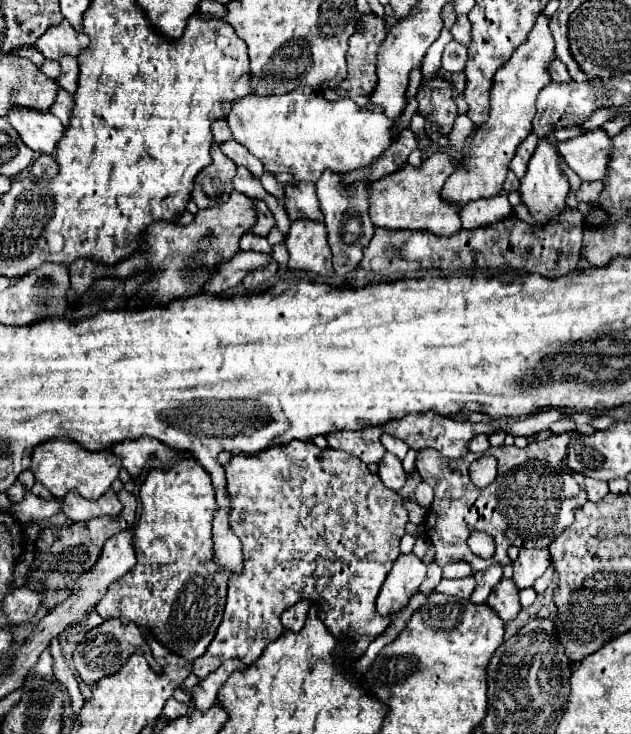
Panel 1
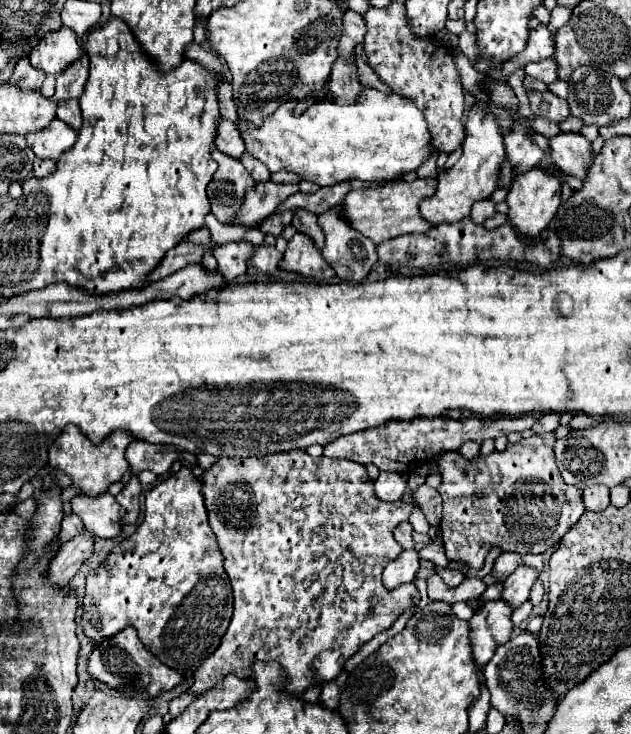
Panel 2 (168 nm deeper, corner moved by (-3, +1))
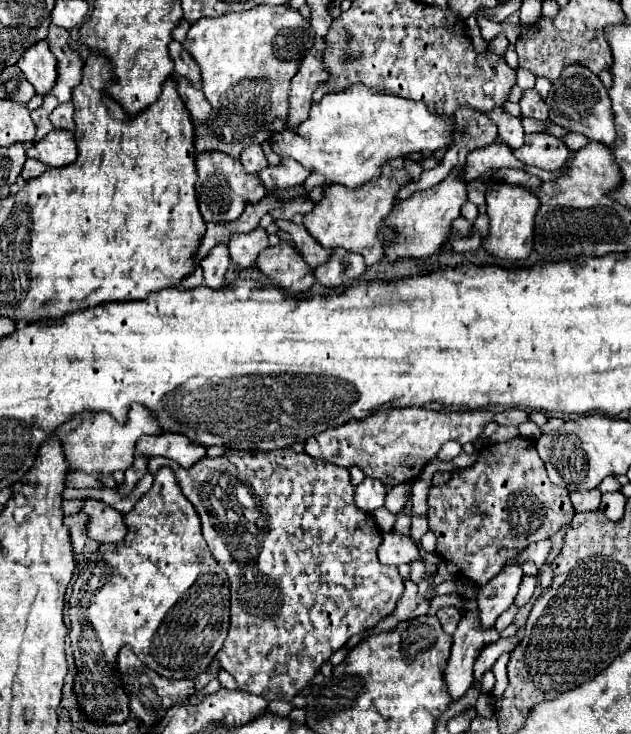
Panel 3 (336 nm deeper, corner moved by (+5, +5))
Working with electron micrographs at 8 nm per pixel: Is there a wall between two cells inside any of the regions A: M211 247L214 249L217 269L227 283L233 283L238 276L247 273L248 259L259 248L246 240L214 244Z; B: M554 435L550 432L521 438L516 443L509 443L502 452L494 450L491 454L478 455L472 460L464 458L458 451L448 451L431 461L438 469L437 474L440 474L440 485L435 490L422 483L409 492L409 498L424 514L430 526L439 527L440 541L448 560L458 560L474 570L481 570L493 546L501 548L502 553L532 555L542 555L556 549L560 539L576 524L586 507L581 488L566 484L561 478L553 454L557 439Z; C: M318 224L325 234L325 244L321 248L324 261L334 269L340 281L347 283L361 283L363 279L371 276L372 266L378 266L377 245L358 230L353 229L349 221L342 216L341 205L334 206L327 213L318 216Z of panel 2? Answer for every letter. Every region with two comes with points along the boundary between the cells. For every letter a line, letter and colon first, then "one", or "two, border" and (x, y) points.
A: one
B: two, border (437, 489), (442, 500), (439, 526)
C: one

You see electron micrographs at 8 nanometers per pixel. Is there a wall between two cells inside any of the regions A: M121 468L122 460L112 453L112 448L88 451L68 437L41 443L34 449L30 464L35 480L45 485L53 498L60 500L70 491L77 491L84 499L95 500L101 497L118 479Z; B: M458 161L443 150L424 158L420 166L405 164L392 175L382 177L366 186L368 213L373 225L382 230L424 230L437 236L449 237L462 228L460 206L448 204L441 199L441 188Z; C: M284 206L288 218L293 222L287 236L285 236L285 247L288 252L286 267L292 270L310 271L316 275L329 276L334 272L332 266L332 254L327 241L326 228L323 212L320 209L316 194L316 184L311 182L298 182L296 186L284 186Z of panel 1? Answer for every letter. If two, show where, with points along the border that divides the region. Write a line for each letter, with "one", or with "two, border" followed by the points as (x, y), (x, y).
A: one
B: one
C: two, border (293, 222), (300, 218), (321, 222)

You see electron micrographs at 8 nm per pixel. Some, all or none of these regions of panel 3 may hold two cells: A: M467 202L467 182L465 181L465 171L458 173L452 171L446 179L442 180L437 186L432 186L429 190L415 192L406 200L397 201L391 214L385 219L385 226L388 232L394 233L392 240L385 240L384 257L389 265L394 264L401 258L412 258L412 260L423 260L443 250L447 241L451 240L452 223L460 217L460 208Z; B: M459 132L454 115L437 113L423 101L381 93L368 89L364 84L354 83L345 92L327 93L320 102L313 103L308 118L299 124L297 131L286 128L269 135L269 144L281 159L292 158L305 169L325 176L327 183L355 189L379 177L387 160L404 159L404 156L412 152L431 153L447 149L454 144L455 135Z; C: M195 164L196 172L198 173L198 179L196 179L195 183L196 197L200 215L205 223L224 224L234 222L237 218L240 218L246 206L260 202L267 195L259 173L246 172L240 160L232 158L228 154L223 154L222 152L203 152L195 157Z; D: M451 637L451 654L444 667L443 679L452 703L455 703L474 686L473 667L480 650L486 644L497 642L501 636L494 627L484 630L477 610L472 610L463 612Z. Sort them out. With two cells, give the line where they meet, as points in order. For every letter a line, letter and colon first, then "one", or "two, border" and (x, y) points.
A: one
B: one
C: one
D: one

